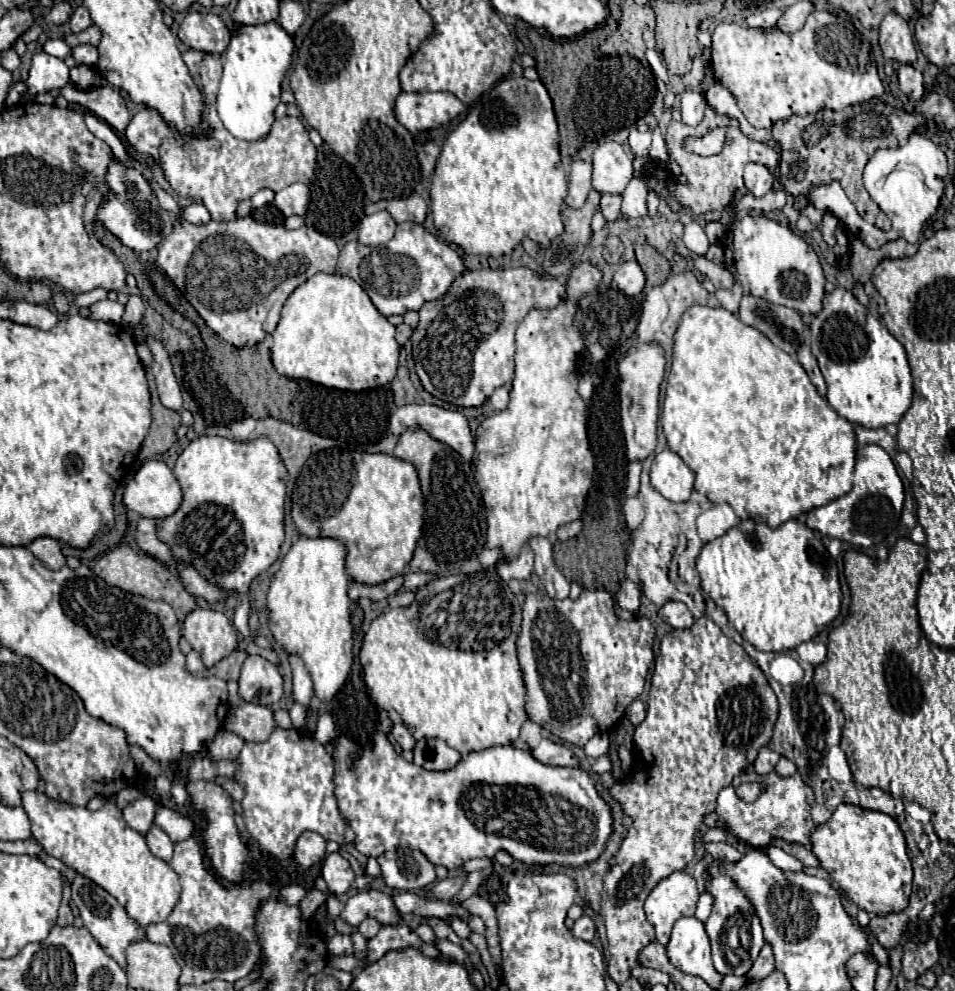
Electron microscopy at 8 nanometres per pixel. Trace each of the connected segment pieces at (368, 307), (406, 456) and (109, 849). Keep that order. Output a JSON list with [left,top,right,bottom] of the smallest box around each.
[[271,272,399,392],[393,430,485,574],[23,792,181,928]]

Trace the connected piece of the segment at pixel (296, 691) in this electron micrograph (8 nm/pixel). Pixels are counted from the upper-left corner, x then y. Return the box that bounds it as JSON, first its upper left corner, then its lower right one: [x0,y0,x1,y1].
[289,656,311,710]

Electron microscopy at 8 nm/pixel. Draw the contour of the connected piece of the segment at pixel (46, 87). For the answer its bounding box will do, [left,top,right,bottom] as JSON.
[25,52,71,98]

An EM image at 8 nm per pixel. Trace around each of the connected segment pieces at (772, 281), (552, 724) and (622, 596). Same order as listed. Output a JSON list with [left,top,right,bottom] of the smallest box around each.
[[725,216,825,316],[517,590,653,746],[617,580,641,614]]

